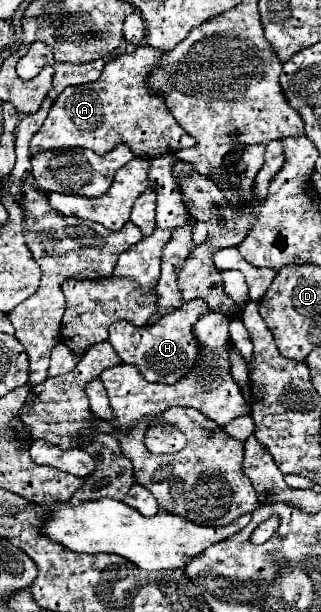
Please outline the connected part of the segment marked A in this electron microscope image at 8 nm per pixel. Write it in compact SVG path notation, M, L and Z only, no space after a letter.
M138 45L134 53L122 53L114 61L108 61L98 81L66 87L54 101L40 131L34 133L30 153L36 155L38 151L60 147L86 147L106 153L118 143L128 143L136 157L148 159L194 145L194 139L174 121L166 105L162 105L162 97L154 97L144 85L150 65L156 65L160 55L150 45Z

